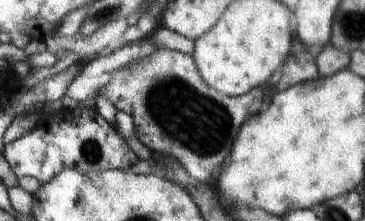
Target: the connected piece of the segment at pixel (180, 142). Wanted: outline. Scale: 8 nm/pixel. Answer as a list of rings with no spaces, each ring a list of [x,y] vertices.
[[[157,49],[131,66],[113,72],[110,82],[99,90],[118,110],[131,114],[136,136],[153,153],[160,153],[181,164],[192,181],[208,183],[215,167],[221,167],[229,149],[246,122],[263,101],[259,88],[241,97],[225,97],[203,83],[193,56],[168,49]]]

